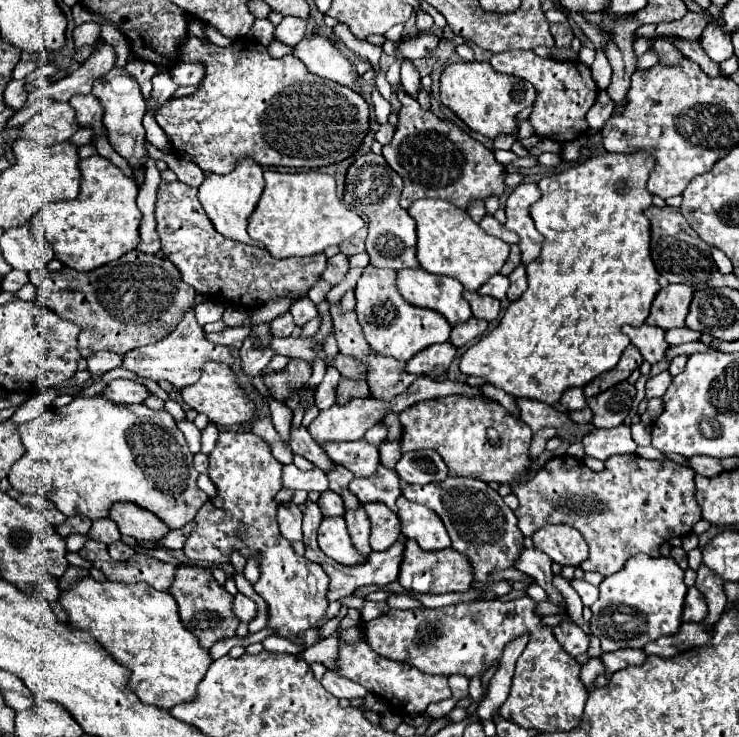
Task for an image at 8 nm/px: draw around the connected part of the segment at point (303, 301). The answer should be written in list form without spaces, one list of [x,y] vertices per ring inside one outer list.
[[[301,297],[301,299],[297,299],[297,301],[291,305],[289,313],[293,315],[297,327],[303,327],[307,321],[311,321],[311,319],[317,315],[317,307],[315,307],[315,303],[313,303],[309,297]]]

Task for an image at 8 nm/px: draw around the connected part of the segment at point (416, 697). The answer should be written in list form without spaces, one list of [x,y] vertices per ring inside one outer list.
[[[365,641],[353,643],[353,645],[339,645],[339,661],[335,667],[337,673],[341,673],[343,677],[361,683],[369,693],[379,695],[381,699],[401,707],[405,713],[413,715],[413,713],[425,713],[425,709],[431,703],[443,701],[451,697],[451,689],[447,683],[447,677],[443,675],[427,675],[407,663],[395,663],[391,659],[385,659],[381,655],[377,655]]]

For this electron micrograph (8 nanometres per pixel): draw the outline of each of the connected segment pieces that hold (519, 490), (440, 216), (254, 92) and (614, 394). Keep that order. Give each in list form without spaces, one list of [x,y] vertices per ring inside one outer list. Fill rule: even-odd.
[[[449,395],[435,401],[421,401],[401,413],[403,451],[409,449],[433,449],[437,451],[449,475],[463,475],[481,479],[485,483],[501,481],[511,483],[513,495],[519,499],[519,509],[515,511],[519,519],[519,529],[525,537],[531,537],[535,529],[541,529],[549,523],[563,523],[575,527],[589,545],[589,557],[581,563],[583,571],[597,571],[601,575],[613,575],[623,569],[625,561],[637,553],[647,553],[651,557],[659,557],[659,547],[671,537],[683,537],[691,533],[693,525],[701,519],[699,505],[695,501],[695,471],[687,465],[679,465],[673,461],[649,461],[639,455],[615,455],[605,461],[605,469],[595,473],[581,459],[563,455],[554,456],[543,469],[539,469],[533,477],[527,475],[531,467],[531,429],[521,419],[513,417],[503,405],[497,401],[487,401],[487,397],[465,397],[465,395]],[[495,427],[499,433],[499,447],[489,445],[487,429]]]
[[[415,201],[415,205],[409,209],[409,215],[417,223],[417,259],[421,267],[435,275],[455,277],[469,291],[477,291],[489,277],[499,273],[509,255],[509,245],[505,241],[487,235],[479,223],[469,217],[467,211],[447,201]]]
[[[187,35],[187,39],[183,41],[181,45],[181,61],[203,61],[205,63],[205,77],[201,81],[201,87],[195,95],[189,95],[189,97],[181,97],[181,99],[169,99],[165,101],[163,105],[157,107],[155,110],[155,121],[161,125],[161,129],[167,133],[171,145],[175,147],[175,153],[181,155],[183,159],[189,159],[193,161],[195,165],[199,165],[205,173],[229,173],[231,169],[235,169],[237,161],[241,157],[251,157],[255,163],[259,165],[275,165],[275,167],[311,167],[311,169],[317,169],[317,167],[325,167],[325,165],[333,165],[333,163],[339,163],[339,161],[345,161],[347,157],[351,157],[361,145],[363,145],[363,139],[365,135],[369,133],[369,105],[367,101],[355,93],[353,89],[347,89],[339,83],[333,83],[333,81],[323,81],[321,77],[315,77],[313,73],[307,71],[307,67],[295,57],[295,55],[287,55],[287,57],[281,57],[281,59],[275,59],[269,55],[267,47],[263,47],[261,43],[249,39],[249,37],[243,37],[243,39],[237,39],[231,47],[217,47],[213,43],[205,43],[193,35]]]
[[[627,381],[587,399],[587,405],[593,411],[591,425],[597,429],[611,429],[625,421],[635,399],[635,387]]]

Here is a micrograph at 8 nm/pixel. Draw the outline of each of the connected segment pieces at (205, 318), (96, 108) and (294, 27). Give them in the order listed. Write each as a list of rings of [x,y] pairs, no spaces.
[[[203,301],[201,305],[195,307],[195,317],[199,321],[199,325],[205,325],[205,323],[213,323],[213,321],[219,321],[221,315],[223,315],[225,307],[221,303],[215,303],[215,301]]]
[[[75,95],[71,97],[71,107],[77,111],[77,121],[81,127],[91,127],[95,133],[103,131],[101,119],[103,119],[103,105],[95,95]]]
[[[285,17],[275,29],[275,39],[291,47],[295,47],[305,35],[307,35],[307,21],[299,17]]]

